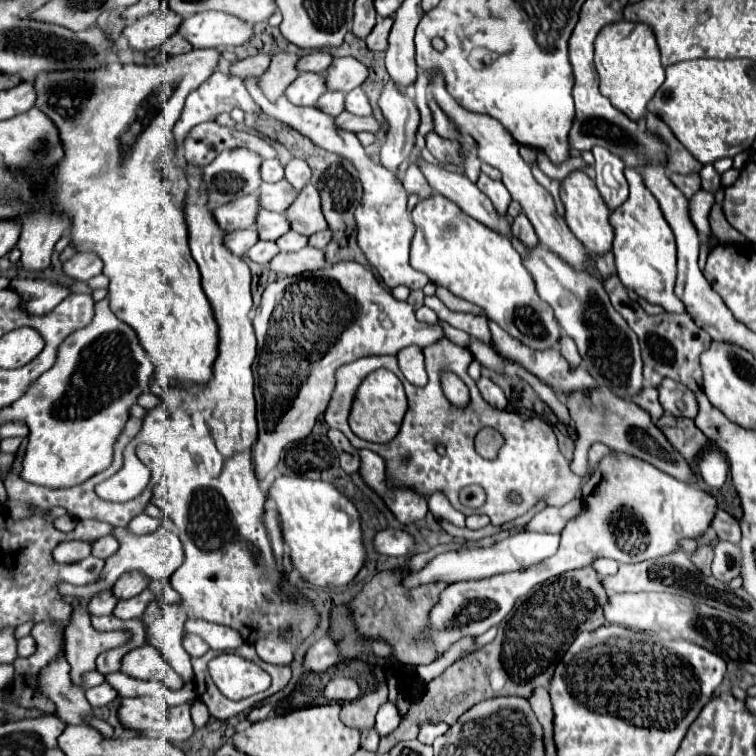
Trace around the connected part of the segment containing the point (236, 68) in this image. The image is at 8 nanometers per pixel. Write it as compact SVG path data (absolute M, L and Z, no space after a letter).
M257 53L253 57L247 57L247 59L241 59L237 63L233 63L229 67L229 73L237 75L237 77L249 77L249 75L263 75L265 73L265 67L269 67L269 59L271 59L271 53Z

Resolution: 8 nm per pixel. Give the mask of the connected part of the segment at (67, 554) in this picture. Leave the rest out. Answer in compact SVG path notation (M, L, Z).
M63 541L53 549L53 561L55 563L75 563L91 555L91 543L87 541Z

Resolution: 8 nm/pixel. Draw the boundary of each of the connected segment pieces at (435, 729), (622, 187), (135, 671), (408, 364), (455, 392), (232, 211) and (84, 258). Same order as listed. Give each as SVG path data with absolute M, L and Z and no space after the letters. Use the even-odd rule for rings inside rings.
M439 723L439 725L429 725L429 727L421 727L421 733L419 733L419 739L423 743L431 743L437 735L445 733L447 731L447 725L445 723ZM425 735L425 737L423 737Z
M593 147L593 155L595 155L595 171L597 171L597 179L595 179L597 189L603 201L607 203L607 207L613 211L629 197L629 187L623 175L625 165L605 147Z
M145 645L143 649L141 647L133 649L129 655L125 655L121 673L135 677L135 679L143 679L143 681L151 681L151 679L161 681L163 685L167 685L173 691L183 687L181 675L177 671L173 671L173 667L169 667L169 663L165 663L161 653L153 645Z
M407 347L397 354L399 368L413 385L425 385L428 375L424 364L423 351L419 347Z
M443 372L441 375L441 387L445 397L457 405L457 407L467 407L469 403L469 389L467 385L451 372Z
M247 195L241 199L235 199L233 203L221 205L213 211L219 227L223 231L235 231L235 229L249 229L255 225L259 213L259 199L257 195Z
M75 253L69 261L63 263L63 271L73 279L89 281L103 271L103 265L101 259L97 259L97 255L93 253Z

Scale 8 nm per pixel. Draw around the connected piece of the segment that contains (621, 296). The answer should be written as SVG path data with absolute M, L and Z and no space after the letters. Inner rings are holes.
M617 277L607 279L605 283L605 291L611 297L613 307L621 313L621 317L629 323L629 327L637 333L639 337L639 345L641 345L641 355L643 355L643 379L647 385L651 387L659 387L663 383L663 379L673 379L683 383L685 387L689 387L691 391L701 391L701 383L703 383L703 375L701 375L701 351L705 351L705 347L709 347L711 337L709 333L701 331L693 319L683 313L683 315L647 315L635 301L629 299L627 289L621 285L621 281Z

